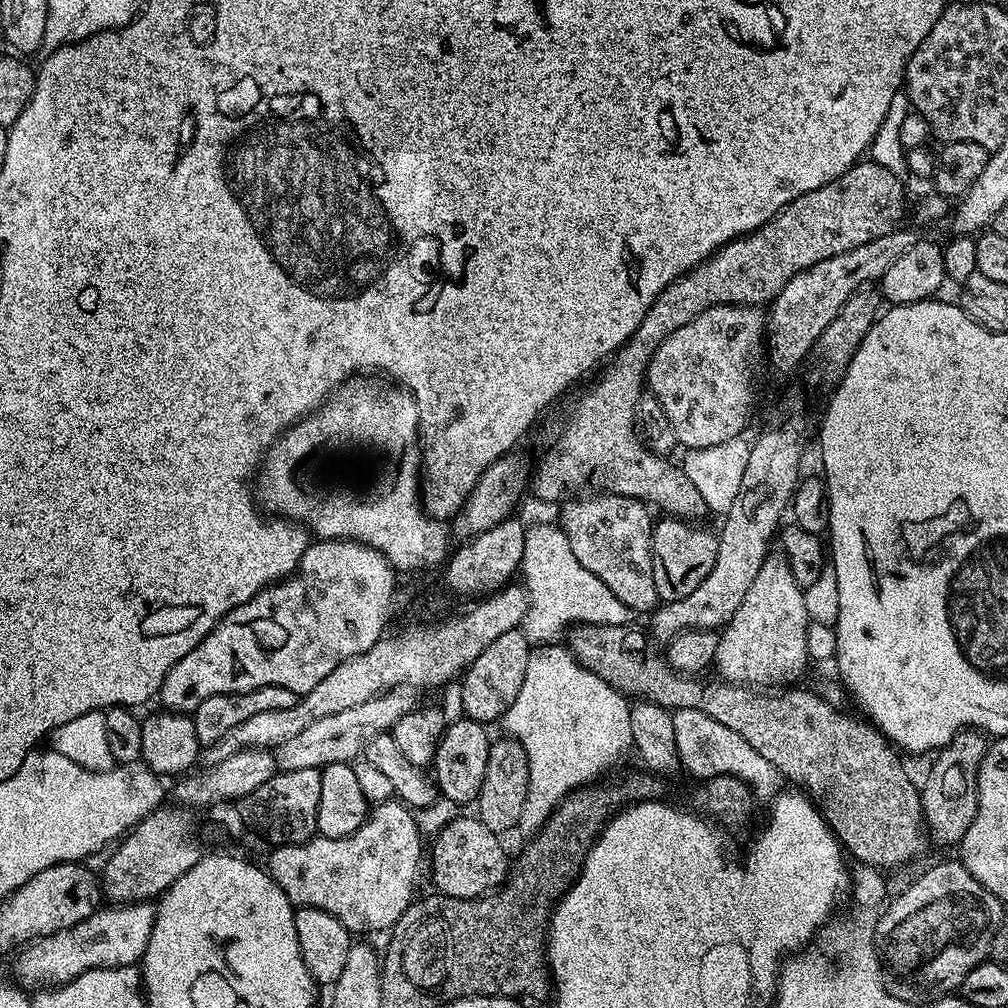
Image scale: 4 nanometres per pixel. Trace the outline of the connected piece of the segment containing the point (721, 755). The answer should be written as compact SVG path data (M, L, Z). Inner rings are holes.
M689 708L673 711L672 721L680 767L685 773L688 771L690 775L696 776L697 781L715 776L733 776L748 784L753 797L760 799L761 796L765 802L771 801L781 791L780 771L770 766L770 762L766 762L766 758L762 758L762 754L758 754L758 750L754 750L754 746L750 746L742 734L734 734L730 726L722 726L722 722L714 722L714 718Z

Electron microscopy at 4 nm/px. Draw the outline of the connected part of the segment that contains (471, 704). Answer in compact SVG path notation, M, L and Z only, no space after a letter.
M515 628L494 638L494 642L490 642L490 646L486 646L486 650L474 658L459 681L460 704L464 707L463 715L467 719L476 720L485 726L492 726L495 720L496 723L503 721L506 710L510 710L510 706L514 706L514 698L518 698L518 690L522 690L529 651L527 635L520 628Z

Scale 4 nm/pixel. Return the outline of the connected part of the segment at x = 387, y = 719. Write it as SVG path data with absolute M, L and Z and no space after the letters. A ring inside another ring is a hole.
M395 688L370 698L370 702L362 702L362 706L350 706L350 710L330 714L321 720L312 720L310 726L306 726L306 730L294 734L294 738L286 738L286 742L280 744L279 767L287 773L303 768L321 769L328 764L346 764L355 761L363 753L369 740L391 733L397 724L415 713L412 711L416 708L416 696L415 691Z

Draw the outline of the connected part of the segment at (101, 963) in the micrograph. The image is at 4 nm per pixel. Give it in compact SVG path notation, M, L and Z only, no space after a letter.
M152 902L101 907L90 918L70 926L70 930L58 930L58 934L41 936L40 939L31 941L16 960L15 983L25 990L36 990L41 986L69 984L74 978L95 968L130 968L139 965L146 954L155 921L156 904Z

